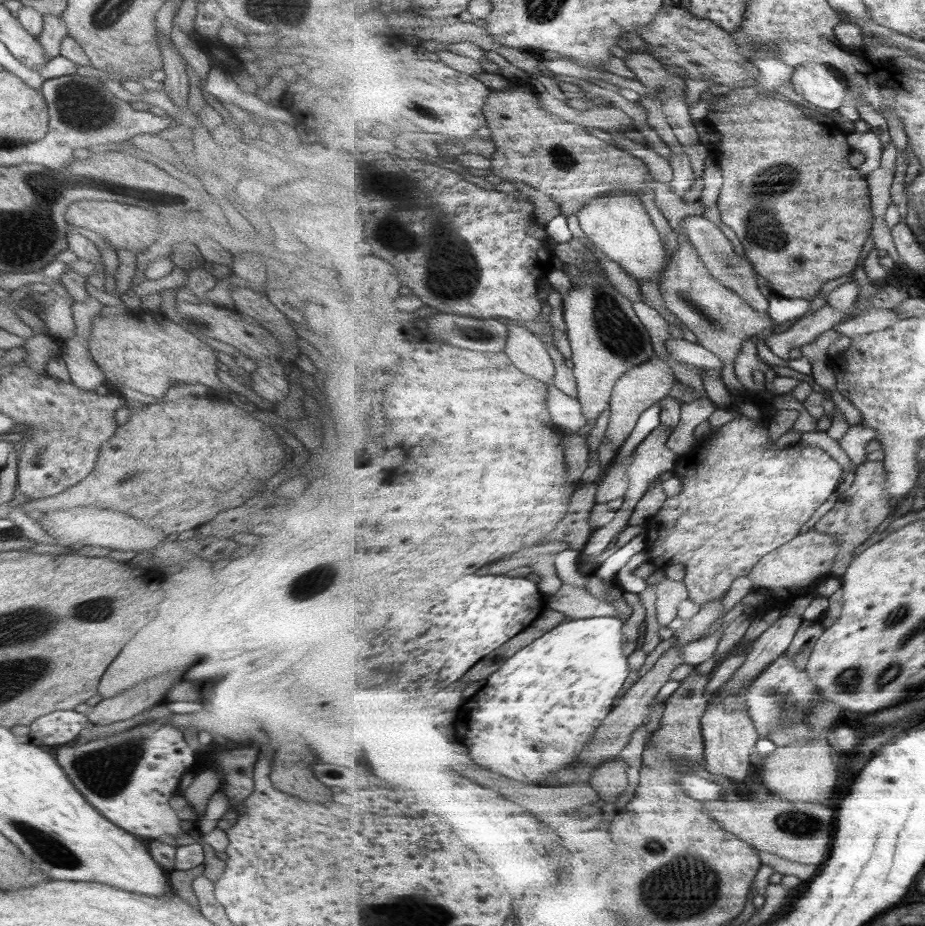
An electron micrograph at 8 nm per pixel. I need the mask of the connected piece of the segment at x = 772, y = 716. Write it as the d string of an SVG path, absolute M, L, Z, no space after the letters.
M785 654L767 669L747 688L746 706L751 717L754 717L760 736L769 737L774 731L783 729L792 723L806 723L807 716L824 700L820 688L814 682L808 670L801 670L797 664Z

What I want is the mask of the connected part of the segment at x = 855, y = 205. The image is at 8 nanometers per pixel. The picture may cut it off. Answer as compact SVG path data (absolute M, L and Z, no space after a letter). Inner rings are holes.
M779 96L764 99L764 101L754 101L750 105L732 105L732 107L719 108L719 112L710 116L710 120L706 122L714 136L717 132L722 134L722 145L716 147L714 140L710 146L711 151L716 153L717 159L721 163L724 178L724 185L718 199L722 221L737 233L748 258L755 265L756 271L770 282L772 291L785 297L812 299L826 288L826 284L830 280L853 273L860 262L864 244L870 238L870 231L872 233L874 226L876 226L876 215L873 211L870 184L866 178L862 179L862 174L850 164L850 156L852 156L854 149L848 144L848 134L838 126L814 122L804 114L802 109L788 104L784 98ZM812 224L814 224L814 230L820 230L820 232L814 232L816 240L818 240L814 244L818 244L818 248L812 244Z

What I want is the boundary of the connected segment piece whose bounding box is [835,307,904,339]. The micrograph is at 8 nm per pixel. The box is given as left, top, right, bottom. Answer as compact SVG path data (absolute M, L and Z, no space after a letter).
M868 308L855 319L850 319L835 326L835 329L843 336L852 339L857 335L866 335L897 325L904 316L895 312L895 309Z

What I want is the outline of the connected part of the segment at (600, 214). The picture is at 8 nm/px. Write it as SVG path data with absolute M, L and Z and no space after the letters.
M614 189L589 202L577 216L581 228L591 241L638 282L661 282L665 278L671 259L666 263L666 248L660 232L654 227L652 216L640 195L630 189Z

